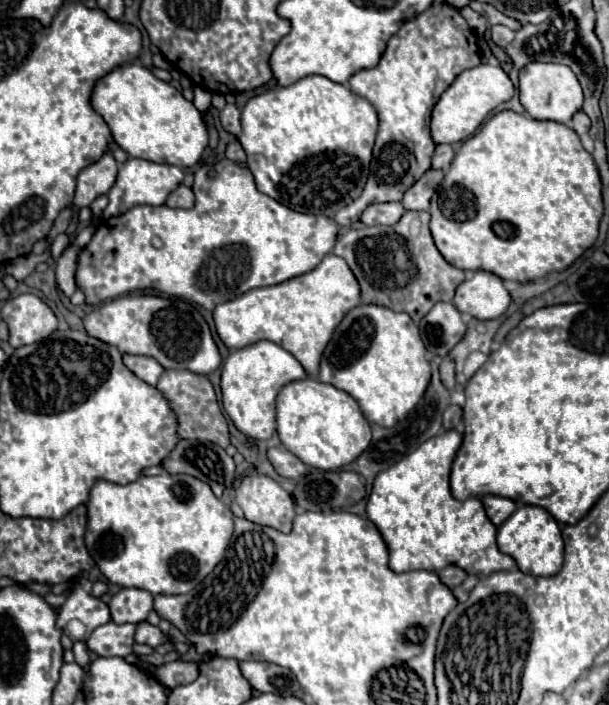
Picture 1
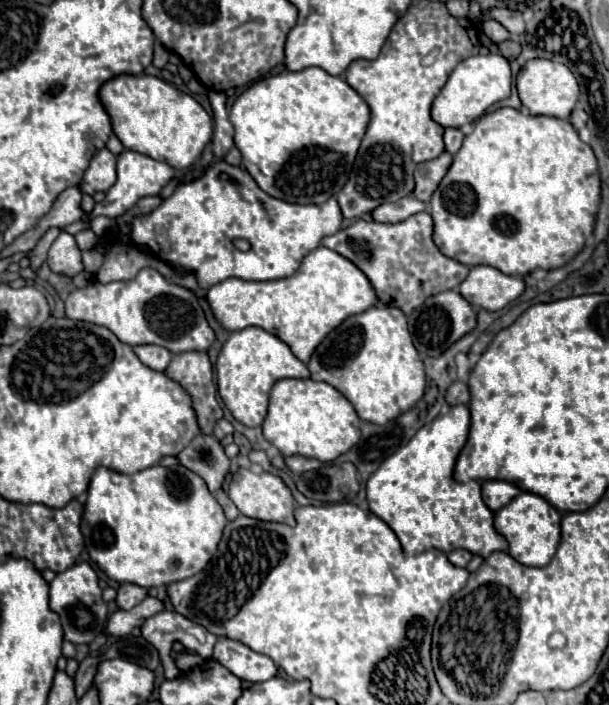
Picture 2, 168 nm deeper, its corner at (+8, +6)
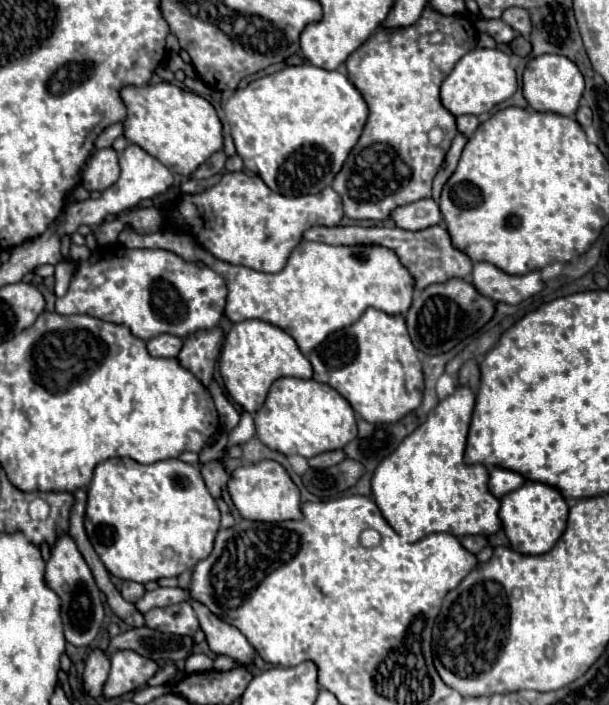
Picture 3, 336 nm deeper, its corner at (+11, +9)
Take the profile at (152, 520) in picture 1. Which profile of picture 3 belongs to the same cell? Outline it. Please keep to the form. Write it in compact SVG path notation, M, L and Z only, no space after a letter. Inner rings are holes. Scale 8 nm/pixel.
M110 458L94 470L94 478L88 486L84 526L96 554L112 576L146 584L150 580L180 576L182 570L206 558L212 552L212 544L220 528L220 510L204 486L200 470L192 464L170 458L144 466L132 458Z

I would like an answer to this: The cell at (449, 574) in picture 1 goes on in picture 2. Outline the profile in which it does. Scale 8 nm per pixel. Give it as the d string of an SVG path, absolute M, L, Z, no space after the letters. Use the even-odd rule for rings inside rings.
M455 549L455 551L451 551L449 555L449 561L453 563L453 565L457 565L457 567L465 567L469 561L471 561L471 553L469 551L465 551L465 549Z

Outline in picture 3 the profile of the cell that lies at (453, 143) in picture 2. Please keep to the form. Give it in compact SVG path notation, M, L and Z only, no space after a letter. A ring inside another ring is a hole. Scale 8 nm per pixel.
M460 116L458 118L458 130L462 134L466 134L466 136L472 136L474 130L478 128L478 124L480 124L480 118L478 116Z

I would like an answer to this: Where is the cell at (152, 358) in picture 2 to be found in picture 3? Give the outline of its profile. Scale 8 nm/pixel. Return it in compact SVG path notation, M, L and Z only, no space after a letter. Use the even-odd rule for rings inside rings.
M160 334L152 340L148 340L148 352L152 356L164 356L164 358L176 358L184 340L172 334Z

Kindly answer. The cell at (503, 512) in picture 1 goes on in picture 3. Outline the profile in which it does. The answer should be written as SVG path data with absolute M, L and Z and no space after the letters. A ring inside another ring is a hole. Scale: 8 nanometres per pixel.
M492 468L490 470L488 486L496 498L502 498L504 494L516 490L520 484L524 484L524 476L514 470L506 470L506 468Z

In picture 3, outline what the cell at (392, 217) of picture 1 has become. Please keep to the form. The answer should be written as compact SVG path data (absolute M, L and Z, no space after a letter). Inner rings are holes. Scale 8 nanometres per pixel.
M424 198L420 202L412 202L408 206L400 206L400 210L394 210L392 220L402 230L418 232L418 230L442 224L442 212L432 198Z

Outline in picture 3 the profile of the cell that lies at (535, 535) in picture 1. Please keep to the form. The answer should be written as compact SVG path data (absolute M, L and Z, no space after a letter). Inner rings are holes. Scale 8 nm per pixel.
M524 482L518 490L506 494L500 506L502 528L516 552L522 554L544 554L548 552L556 540L566 530L568 504L558 488L542 484L542 482Z

